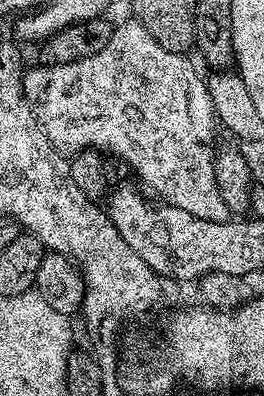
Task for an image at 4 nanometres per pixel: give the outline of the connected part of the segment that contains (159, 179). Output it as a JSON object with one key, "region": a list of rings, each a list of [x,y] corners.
{"region":[[[126,18],[122,24],[118,23],[111,34],[111,42],[99,50],[99,54],[91,54],[91,58],[79,58],[79,62],[67,62],[66,64],[50,64],[48,66],[36,66],[24,73],[21,78],[21,89],[25,91],[25,101],[33,110],[33,117],[37,119],[47,139],[53,143],[53,147],[62,154],[81,152],[85,148],[96,148],[102,153],[114,152],[121,160],[126,160],[135,171],[141,175],[141,180],[153,192],[158,192],[160,199],[173,208],[187,210],[187,214],[195,214],[195,218],[207,218],[207,222],[223,222],[230,219],[231,214],[227,210],[227,202],[223,202],[219,194],[219,186],[213,183],[213,157],[215,155],[215,143],[213,144],[213,128],[215,129],[215,117],[213,103],[206,77],[197,73],[195,65],[189,61],[188,55],[171,50],[163,50],[151,34],[138,20]]]}

